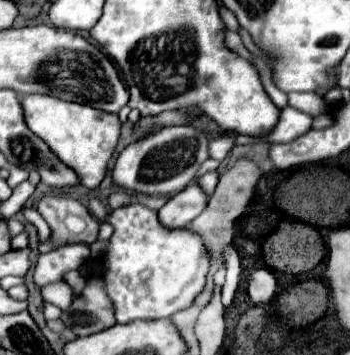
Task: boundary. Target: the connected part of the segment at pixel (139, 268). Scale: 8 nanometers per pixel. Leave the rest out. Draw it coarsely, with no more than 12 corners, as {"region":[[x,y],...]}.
{"region":[[127,205],[99,259],[117,323],[163,319],[191,305],[209,255],[199,235],[165,229]]}

